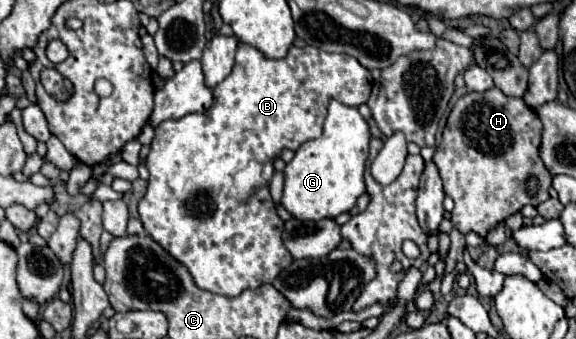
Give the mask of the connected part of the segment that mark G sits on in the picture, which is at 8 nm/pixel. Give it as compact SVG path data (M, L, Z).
M332 100L322 136L304 142L296 150L292 162L286 164L282 206L298 220L336 218L338 214L352 210L356 198L366 192L364 168L368 158L368 142L370 130L360 112Z

